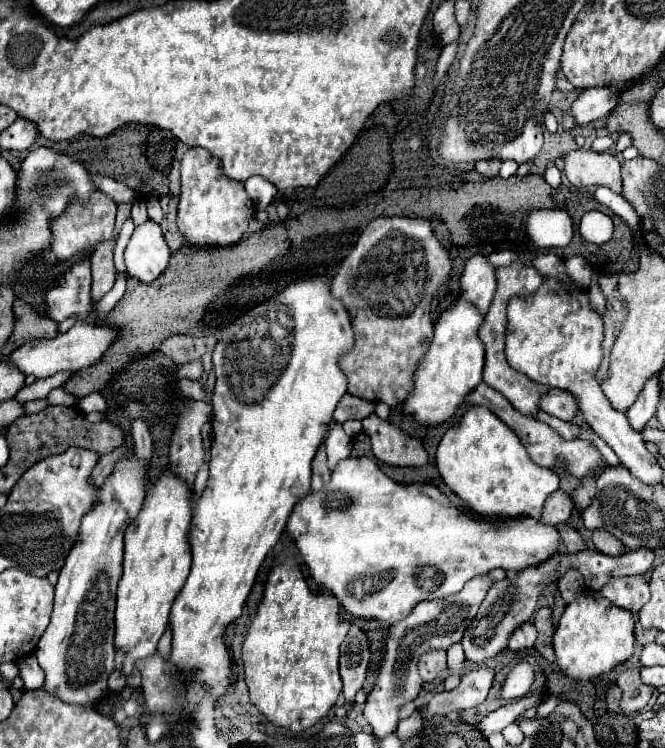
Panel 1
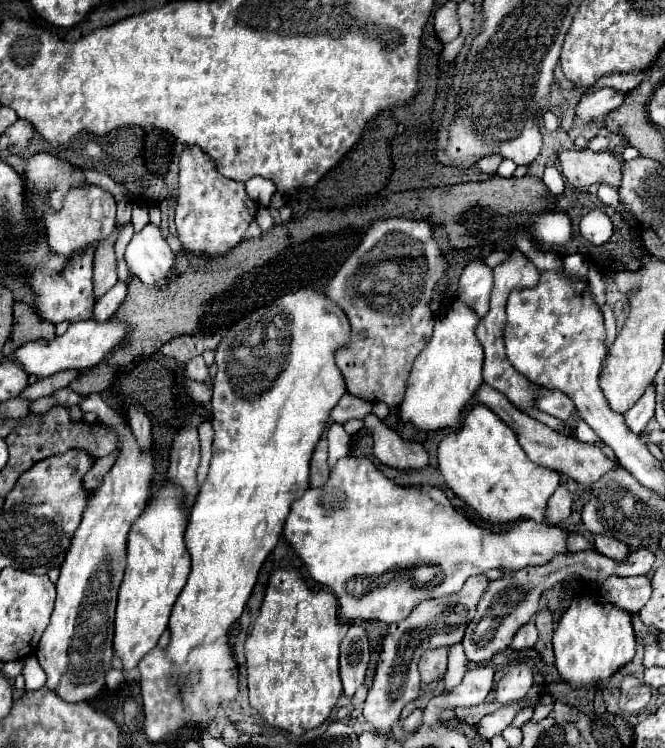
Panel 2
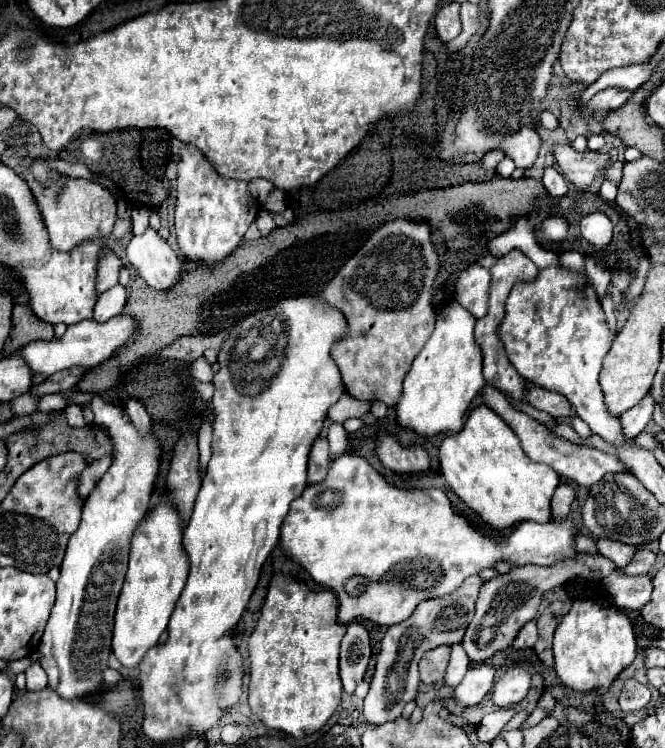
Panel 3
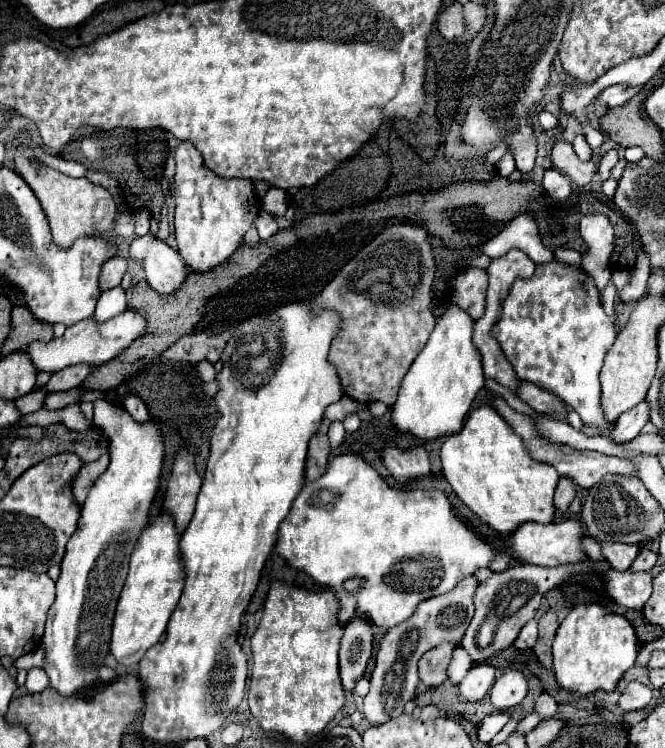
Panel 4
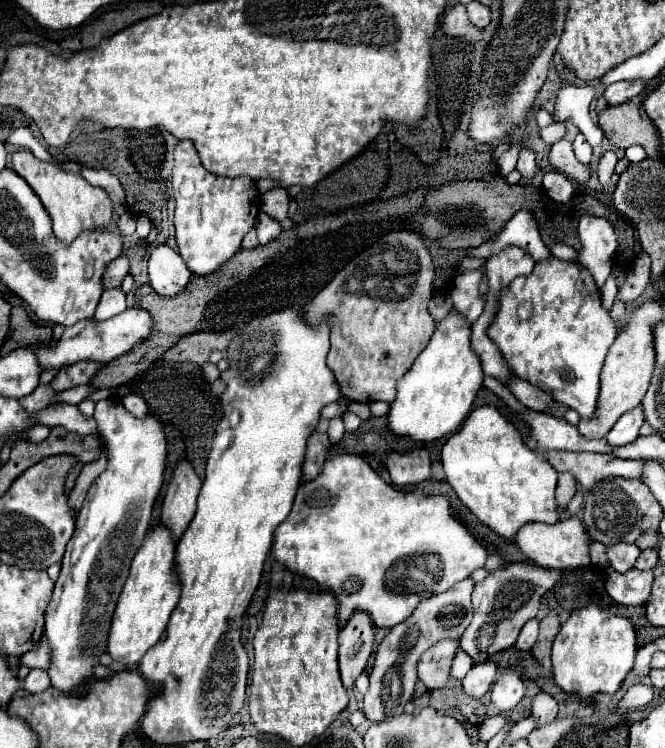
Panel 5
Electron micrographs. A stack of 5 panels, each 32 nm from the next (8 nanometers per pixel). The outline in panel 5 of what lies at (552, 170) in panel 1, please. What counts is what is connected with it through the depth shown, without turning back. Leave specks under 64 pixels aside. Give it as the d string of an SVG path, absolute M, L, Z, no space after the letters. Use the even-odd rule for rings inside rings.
M548 172L548 174L544 174L542 186L548 192L548 196L554 202L560 202L560 204L566 204L570 200L570 196L574 194L572 180L568 176L560 174L560 172Z

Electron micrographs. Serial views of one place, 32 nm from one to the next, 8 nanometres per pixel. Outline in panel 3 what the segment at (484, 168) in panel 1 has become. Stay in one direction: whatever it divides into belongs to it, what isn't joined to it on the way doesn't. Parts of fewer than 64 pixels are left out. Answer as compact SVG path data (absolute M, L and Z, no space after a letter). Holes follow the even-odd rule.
M498 148L498 150L492 150L492 152L488 152L488 154L482 158L482 166L484 166L486 170L494 170L496 164L498 164L502 158L504 158L504 152L500 152L500 148Z

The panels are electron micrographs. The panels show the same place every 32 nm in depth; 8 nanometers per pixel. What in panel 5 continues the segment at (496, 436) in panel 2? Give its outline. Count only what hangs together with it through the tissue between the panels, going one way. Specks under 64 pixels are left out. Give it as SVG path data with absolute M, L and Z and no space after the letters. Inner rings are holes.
M480 406L470 412L470 416L464 420L462 428L454 432L444 448L442 448L442 466L446 472L446 482L454 488L462 504L488 528L492 528L498 536L504 540L514 540L518 530L528 522L544 522L544 524L556 524L560 520L560 510L556 504L556 478L558 472L550 466L550 462L532 452L528 446L524 446L520 432L514 428L514 424L494 406Z

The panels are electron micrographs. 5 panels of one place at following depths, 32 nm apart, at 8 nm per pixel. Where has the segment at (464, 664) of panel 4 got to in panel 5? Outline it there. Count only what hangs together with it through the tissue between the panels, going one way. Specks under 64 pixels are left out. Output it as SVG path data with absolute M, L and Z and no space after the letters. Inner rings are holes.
M458 650L458 654L456 654L456 658L454 658L454 664L452 664L452 678L458 678L458 680L462 680L464 676L466 676L466 672L472 668L472 664L474 664L474 660L466 654L466 652L462 652L462 650Z

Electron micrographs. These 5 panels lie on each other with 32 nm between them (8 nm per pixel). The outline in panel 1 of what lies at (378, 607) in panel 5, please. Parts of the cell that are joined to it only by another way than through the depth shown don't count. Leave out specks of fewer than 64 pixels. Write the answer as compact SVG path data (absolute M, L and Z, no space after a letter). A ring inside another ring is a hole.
M344 458L338 462L338 466L334 468L332 472L332 478L330 482L320 490L320 492L308 492L306 498L298 500L290 518L288 518L288 524L286 524L286 534L294 540L296 548L300 550L308 570L310 570L310 576L324 584L340 602L342 610L346 616L354 616L354 618L376 618L376 620L384 620L388 624L394 624L402 618L406 618L414 606L422 600L436 600L436 598L446 598L450 594L456 594L462 590L462 586L466 584L466 580L474 578L474 576L480 576L480 574L488 574L490 570L494 568L504 568L504 570L522 570L522 568L528 568L528 566L536 566L536 564L542 564L546 562L554 552L558 552L560 548L560 532L558 528L554 526L548 526L548 524L542 524L534 518L514 518L514 520L504 520L504 522L490 522L490 520L474 520L466 514L462 514L460 510L456 510L452 504L444 504L444 494L432 486L432 484L396 484L394 480L390 480L376 464L376 460L372 458ZM426 566L434 566L438 570L438 574L430 580L424 580L424 582L416 582L416 572L420 568L426 568Z

